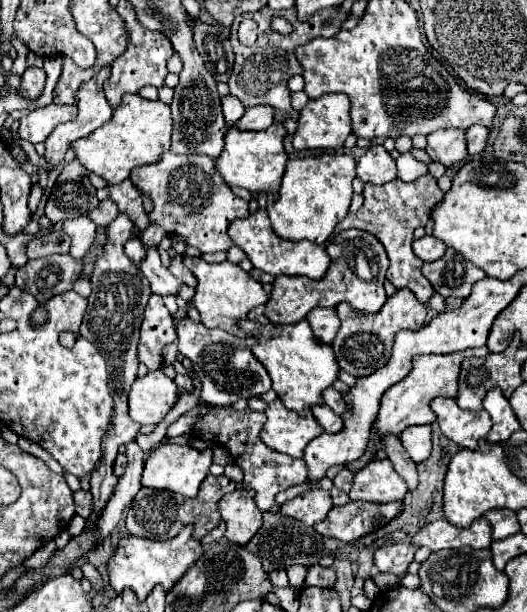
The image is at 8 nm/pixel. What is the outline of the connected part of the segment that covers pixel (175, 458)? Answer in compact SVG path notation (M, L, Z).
M163 444L151 450L149 458L145 460L145 470L143 470L143 486L147 488L157 488L157 490L171 490L181 496L193 498L199 492L201 482L209 474L211 466L211 448L199 452L193 446L179 446L179 444Z

